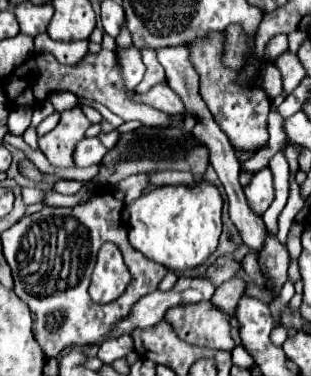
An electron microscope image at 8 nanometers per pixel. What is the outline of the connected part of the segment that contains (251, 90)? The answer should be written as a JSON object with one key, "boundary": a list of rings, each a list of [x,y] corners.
{"boundary":[[[223,33],[209,35],[207,39],[199,39],[189,45],[191,49],[191,63],[195,65],[199,77],[201,77],[201,87],[199,93],[203,101],[207,103],[213,119],[217,125],[225,131],[229,137],[231,145],[235,151],[245,151],[245,153],[257,153],[267,147],[269,143],[269,133],[267,133],[267,113],[271,101],[267,95],[251,85],[237,85],[235,77],[237,71],[231,71],[223,67],[221,63],[221,45],[223,45]]]}

